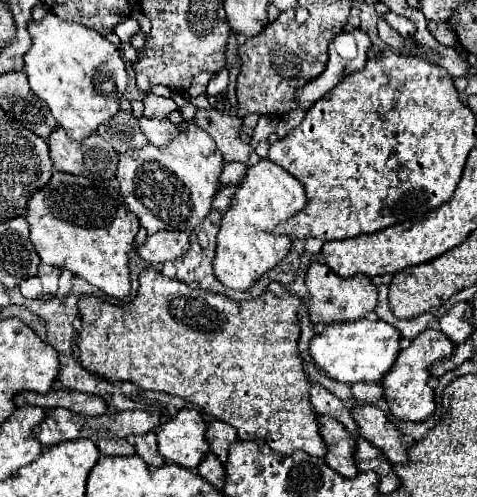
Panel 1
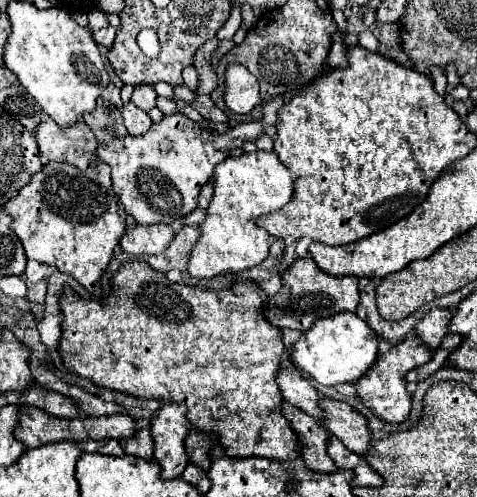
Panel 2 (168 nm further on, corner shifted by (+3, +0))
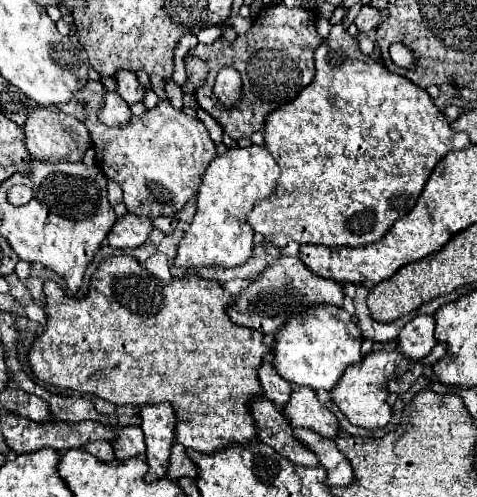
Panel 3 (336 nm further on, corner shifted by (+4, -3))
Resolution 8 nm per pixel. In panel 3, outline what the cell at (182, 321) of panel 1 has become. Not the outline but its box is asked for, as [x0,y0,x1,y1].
[29,255,271,453]

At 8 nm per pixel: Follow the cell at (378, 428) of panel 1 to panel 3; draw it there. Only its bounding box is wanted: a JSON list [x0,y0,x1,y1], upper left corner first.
[283,387,339,439]

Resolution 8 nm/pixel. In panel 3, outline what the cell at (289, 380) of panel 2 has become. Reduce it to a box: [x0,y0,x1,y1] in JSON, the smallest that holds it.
[257,355,293,407]

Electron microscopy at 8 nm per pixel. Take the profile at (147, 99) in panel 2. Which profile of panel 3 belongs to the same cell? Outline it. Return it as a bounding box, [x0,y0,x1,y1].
[113,69,145,105]

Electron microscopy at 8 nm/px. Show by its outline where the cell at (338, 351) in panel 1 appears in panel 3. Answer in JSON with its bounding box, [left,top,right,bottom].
[273,305,361,389]

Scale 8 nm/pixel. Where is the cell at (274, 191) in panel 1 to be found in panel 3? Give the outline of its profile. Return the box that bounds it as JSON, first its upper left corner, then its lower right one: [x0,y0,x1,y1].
[173,145,279,269]

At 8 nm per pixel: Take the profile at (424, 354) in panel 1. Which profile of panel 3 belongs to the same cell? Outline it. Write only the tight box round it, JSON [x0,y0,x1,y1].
[331,351,411,429]

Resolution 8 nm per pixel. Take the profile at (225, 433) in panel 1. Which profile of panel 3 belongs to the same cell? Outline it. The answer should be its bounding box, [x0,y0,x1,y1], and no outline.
[165,443,197,479]

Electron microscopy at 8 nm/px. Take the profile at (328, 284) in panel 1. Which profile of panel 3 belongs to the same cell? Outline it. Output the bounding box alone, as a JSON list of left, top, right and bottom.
[229,257,343,333]

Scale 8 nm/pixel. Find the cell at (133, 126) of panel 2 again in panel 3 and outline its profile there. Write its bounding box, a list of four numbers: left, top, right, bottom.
[99,91,131,127]

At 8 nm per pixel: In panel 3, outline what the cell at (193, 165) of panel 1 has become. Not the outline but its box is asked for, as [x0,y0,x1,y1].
[85,99,217,219]

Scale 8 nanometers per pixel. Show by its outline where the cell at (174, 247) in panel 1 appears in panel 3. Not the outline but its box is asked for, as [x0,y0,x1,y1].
[107,213,153,249]

